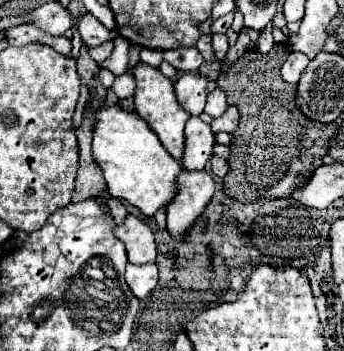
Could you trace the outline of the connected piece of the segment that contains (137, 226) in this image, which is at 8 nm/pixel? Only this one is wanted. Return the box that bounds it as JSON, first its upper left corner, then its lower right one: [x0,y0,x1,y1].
[114,214,156,264]

